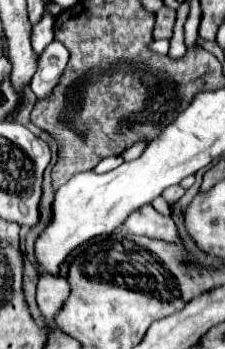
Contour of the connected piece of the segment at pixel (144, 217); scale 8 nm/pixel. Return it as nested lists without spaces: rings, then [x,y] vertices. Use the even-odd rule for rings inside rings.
[[[151,204],[131,212],[127,216],[127,220],[123,222],[123,226],[133,234],[143,234],[143,236],[151,236],[151,238],[179,244],[177,226],[175,226],[173,218],[159,214]]]

